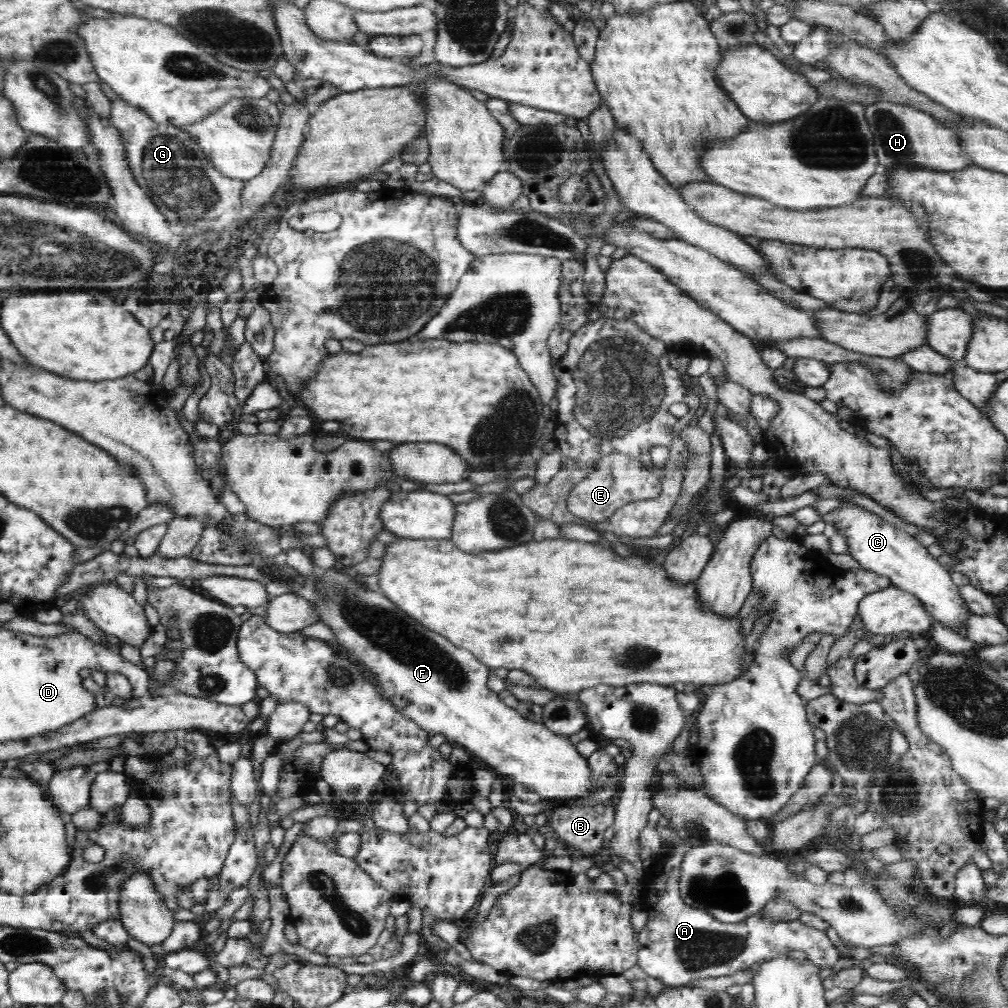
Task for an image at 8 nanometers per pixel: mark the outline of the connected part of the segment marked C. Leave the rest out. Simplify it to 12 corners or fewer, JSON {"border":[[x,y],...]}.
{"border":[[854,503],[822,516],[860,567],[948,625],[969,612],[923,543]]}

